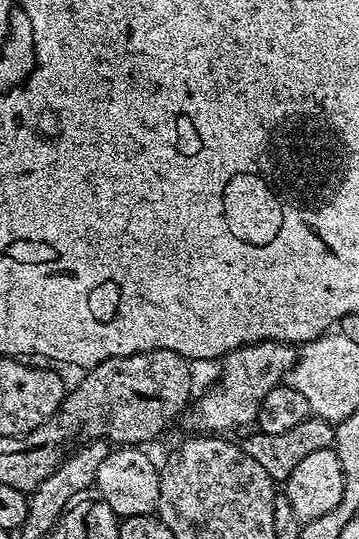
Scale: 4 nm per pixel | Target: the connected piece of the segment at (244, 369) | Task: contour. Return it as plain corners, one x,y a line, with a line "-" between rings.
259,340
257,344
243,344
223,357
218,381
191,405
194,420
204,434
224,434
227,428
240,428
243,424
256,424
256,415
262,406
262,398
270,394
287,377
297,358
293,345
277,340

